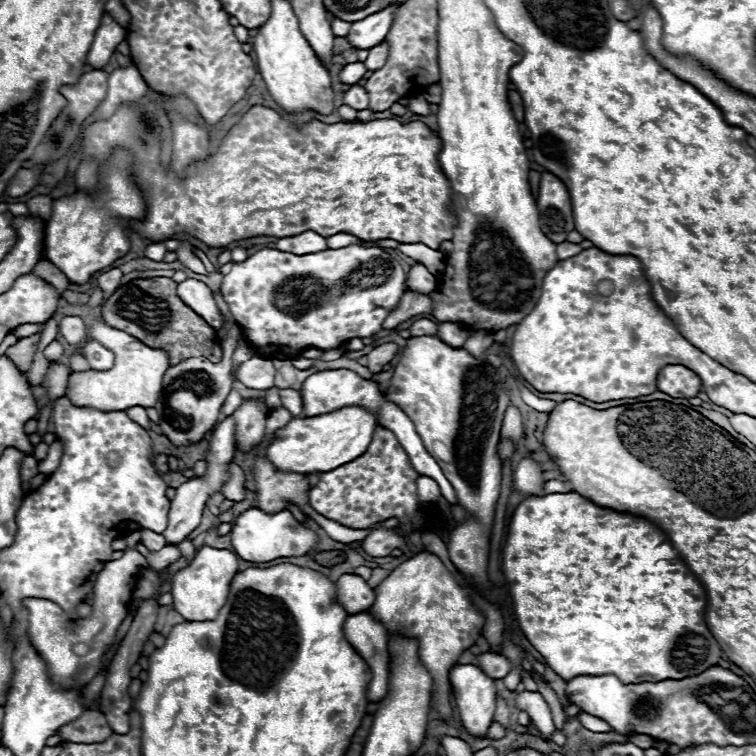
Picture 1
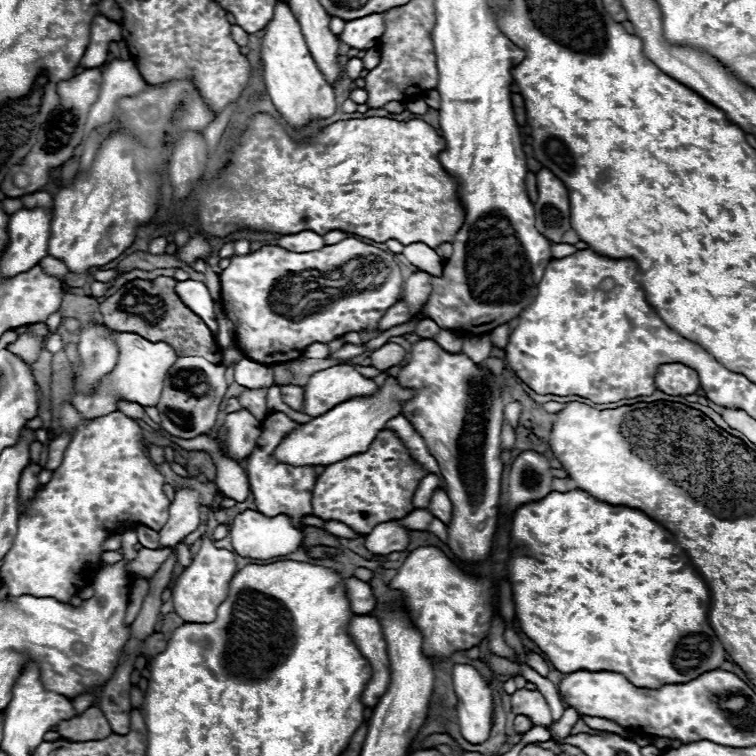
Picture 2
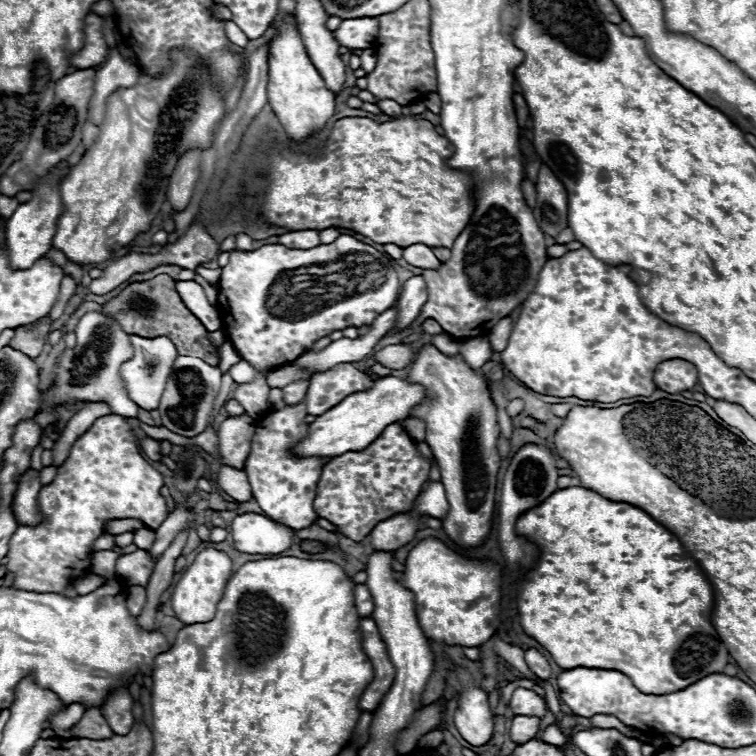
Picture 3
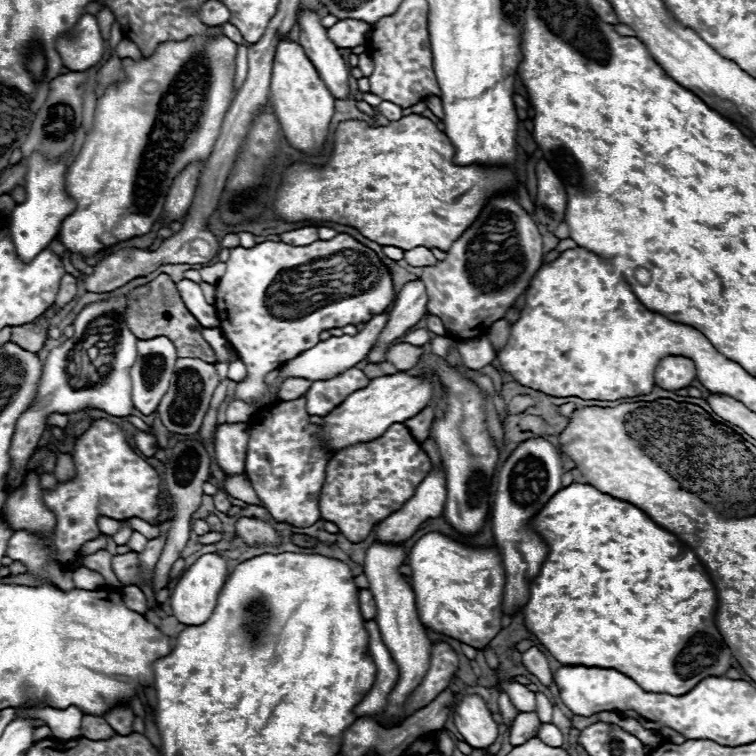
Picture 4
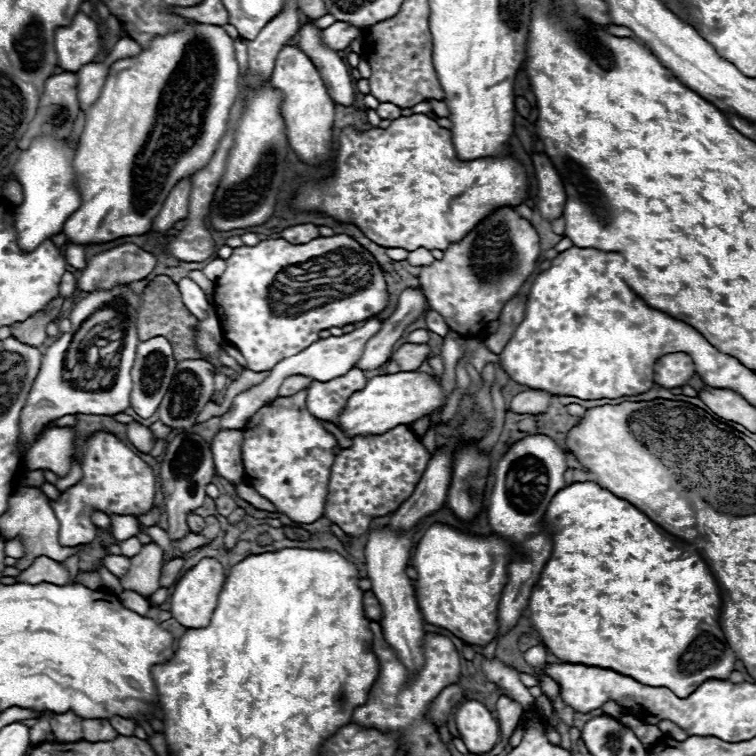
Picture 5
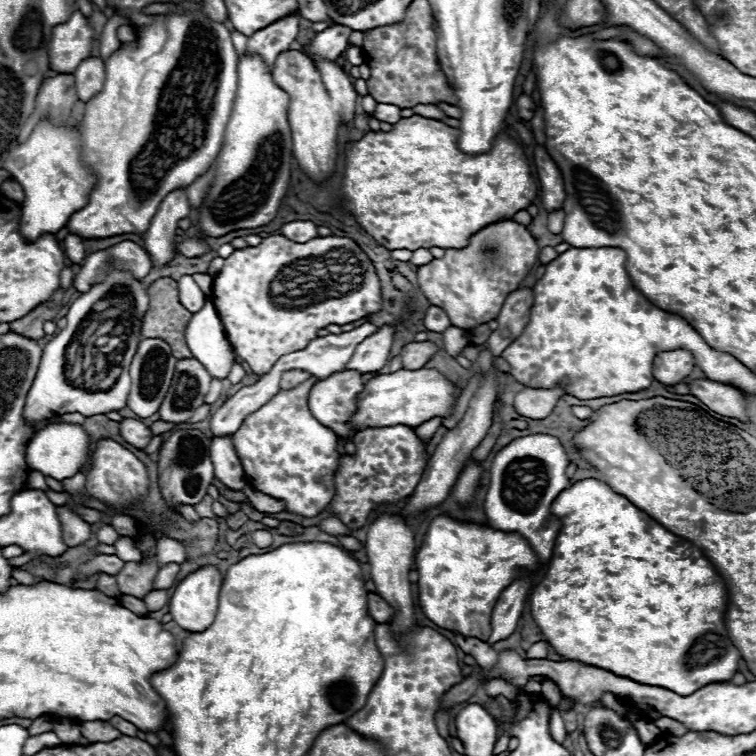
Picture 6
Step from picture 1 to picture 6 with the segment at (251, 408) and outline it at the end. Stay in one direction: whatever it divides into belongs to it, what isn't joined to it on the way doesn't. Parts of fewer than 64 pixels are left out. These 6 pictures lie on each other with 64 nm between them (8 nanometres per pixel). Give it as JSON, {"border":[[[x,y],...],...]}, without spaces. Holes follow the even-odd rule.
{"border":[[[232,434],[216,436],[210,442],[210,458],[214,462],[214,476],[232,490],[242,490],[246,486],[244,470],[236,454]]]}

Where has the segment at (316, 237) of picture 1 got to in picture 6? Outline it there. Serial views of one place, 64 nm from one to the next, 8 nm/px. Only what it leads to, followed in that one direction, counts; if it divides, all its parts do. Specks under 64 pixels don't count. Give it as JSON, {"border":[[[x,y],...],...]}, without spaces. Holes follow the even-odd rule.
{"border":[[[290,222],[280,228],[280,234],[290,238],[292,242],[308,242],[316,238],[316,224],[314,222]]]}

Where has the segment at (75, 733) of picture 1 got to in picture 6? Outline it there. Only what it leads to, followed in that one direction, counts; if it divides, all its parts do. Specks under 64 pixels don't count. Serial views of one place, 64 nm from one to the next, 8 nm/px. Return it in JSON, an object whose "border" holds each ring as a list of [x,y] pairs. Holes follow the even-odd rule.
{"border":[[[104,720],[82,722],[80,728],[82,728],[82,736],[88,742],[112,742],[112,740],[122,736],[110,722],[104,722]]]}

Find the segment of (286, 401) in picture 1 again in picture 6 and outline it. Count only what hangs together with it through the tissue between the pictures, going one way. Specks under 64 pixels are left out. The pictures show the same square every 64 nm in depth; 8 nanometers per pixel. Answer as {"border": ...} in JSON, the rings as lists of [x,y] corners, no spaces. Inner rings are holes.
{"border":[[[290,370],[290,372],[286,372],[286,374],[282,376],[280,388],[282,388],[282,390],[290,390],[290,388],[306,382],[308,378],[310,378],[310,374],[306,374],[304,370]]]}

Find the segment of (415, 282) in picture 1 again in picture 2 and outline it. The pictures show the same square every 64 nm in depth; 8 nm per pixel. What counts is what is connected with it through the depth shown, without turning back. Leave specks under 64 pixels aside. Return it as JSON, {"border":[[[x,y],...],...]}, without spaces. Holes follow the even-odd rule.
{"border":[[[416,270],[412,276],[408,276],[404,280],[404,294],[402,294],[402,298],[406,298],[406,302],[410,302],[412,314],[416,314],[420,310],[420,306],[428,300],[430,292],[432,292],[430,274],[424,272],[424,270]]]}

